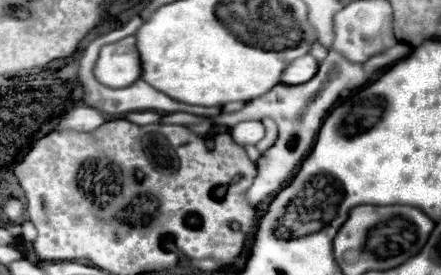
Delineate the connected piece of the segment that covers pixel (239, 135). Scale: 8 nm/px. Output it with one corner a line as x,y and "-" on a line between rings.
248,121
248,127
250,129
246,129
246,123
238,123
230,129
232,139
243,147
258,143
265,135
265,127
261,121

